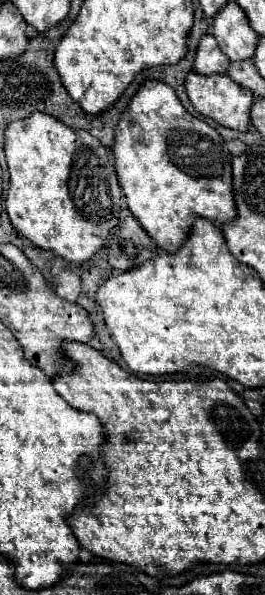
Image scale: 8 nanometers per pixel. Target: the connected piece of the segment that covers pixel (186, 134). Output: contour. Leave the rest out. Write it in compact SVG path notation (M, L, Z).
M146 81L132 97L116 127L116 173L132 215L156 245L176 253L196 217L226 223L236 217L232 191L232 153L224 139L206 123L190 115L174 89L160 81Z

